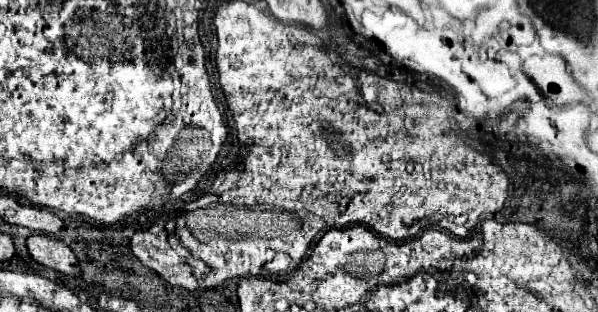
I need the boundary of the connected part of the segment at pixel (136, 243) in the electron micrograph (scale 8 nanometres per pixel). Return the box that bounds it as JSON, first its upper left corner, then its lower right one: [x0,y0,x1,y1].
[130,226,198,291]

